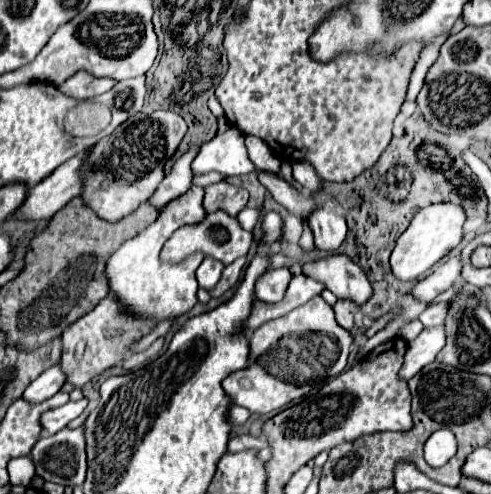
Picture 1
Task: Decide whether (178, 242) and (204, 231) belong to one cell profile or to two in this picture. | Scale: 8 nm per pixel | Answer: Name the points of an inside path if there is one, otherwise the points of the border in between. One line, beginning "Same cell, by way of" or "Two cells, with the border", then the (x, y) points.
Same cell, by way of (191, 236)

